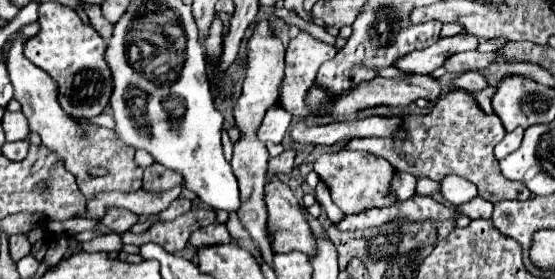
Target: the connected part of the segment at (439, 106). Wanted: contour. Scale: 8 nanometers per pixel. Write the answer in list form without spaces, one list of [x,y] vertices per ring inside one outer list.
[[[456,90],[456,92],[442,96],[426,116],[404,116],[402,124],[404,124],[402,128],[406,130],[406,140],[392,138],[392,136],[390,138],[354,138],[348,142],[346,150],[364,150],[364,152],[370,152],[374,156],[382,156],[394,166],[396,172],[408,172],[416,178],[424,176],[424,178],[430,178],[434,182],[442,182],[442,178],[448,174],[462,176],[462,178],[470,180],[472,184],[476,184],[480,198],[484,198],[492,204],[496,204],[500,200],[528,200],[530,198],[530,190],[526,186],[520,186],[518,182],[508,182],[500,174],[498,160],[494,158],[494,152],[492,152],[494,146],[506,134],[500,118],[496,114],[488,116],[480,108],[476,108],[476,102],[472,102],[472,96],[466,90]]]

